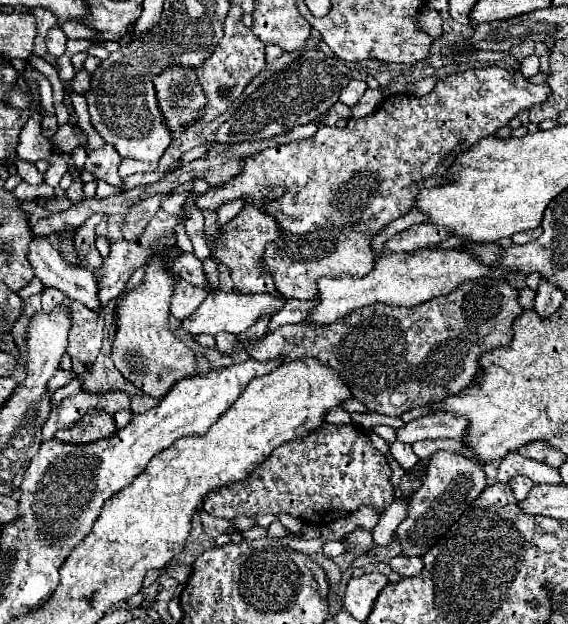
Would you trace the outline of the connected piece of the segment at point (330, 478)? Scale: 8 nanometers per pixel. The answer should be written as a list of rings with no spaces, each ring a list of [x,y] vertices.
[[[325,424],[321,432],[313,432],[309,440],[293,440],[293,444],[283,444],[265,460],[265,464],[257,466],[245,480],[231,482],[223,488],[211,490],[201,508],[215,516],[233,522],[239,516],[255,518],[259,514],[291,514],[305,524],[323,526],[337,518],[347,518],[359,510],[359,506],[375,506],[377,512],[383,512],[393,502],[393,486],[391,486],[391,468],[387,458],[371,444],[371,438],[359,426],[333,426]]]

